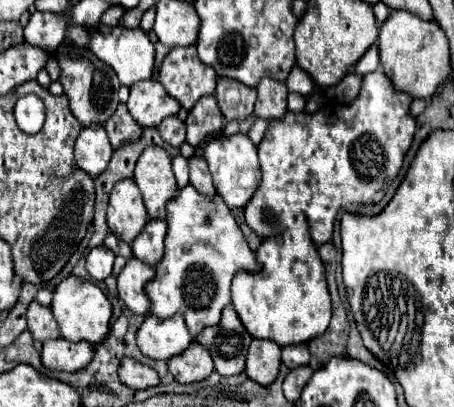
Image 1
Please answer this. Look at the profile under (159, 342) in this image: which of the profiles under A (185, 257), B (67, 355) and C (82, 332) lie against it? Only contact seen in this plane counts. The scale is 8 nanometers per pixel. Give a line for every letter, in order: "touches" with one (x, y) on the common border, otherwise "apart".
A: touches (174, 316)
B: apart
C: apart

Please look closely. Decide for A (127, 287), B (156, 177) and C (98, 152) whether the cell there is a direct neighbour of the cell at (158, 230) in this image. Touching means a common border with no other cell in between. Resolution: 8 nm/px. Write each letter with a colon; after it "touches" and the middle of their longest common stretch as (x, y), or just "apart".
A: touches (142, 261)
B: touches (157, 217)
C: apart

